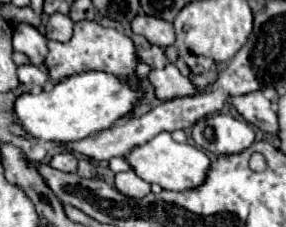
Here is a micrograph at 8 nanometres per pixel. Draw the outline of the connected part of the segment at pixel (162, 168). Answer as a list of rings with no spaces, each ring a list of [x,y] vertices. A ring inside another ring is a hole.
[[[166,132],[154,136],[150,142],[146,142],[146,146],[136,146],[134,150],[130,150],[126,160],[142,180],[150,184],[160,184],[164,190],[174,190],[174,192],[196,188],[198,184],[204,182],[206,172],[210,168],[210,158],[202,150],[190,144],[178,144]]]

